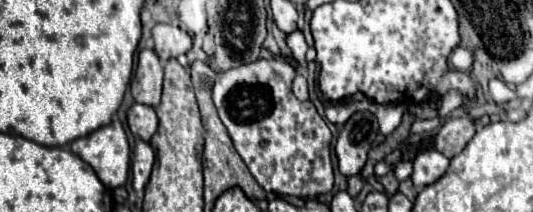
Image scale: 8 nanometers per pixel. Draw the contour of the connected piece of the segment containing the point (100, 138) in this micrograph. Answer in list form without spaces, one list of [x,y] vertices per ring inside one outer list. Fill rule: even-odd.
[[[114,117],[110,125],[96,129],[88,137],[72,141],[70,149],[98,173],[98,179],[106,187],[116,189],[128,181],[130,145],[118,117]]]

